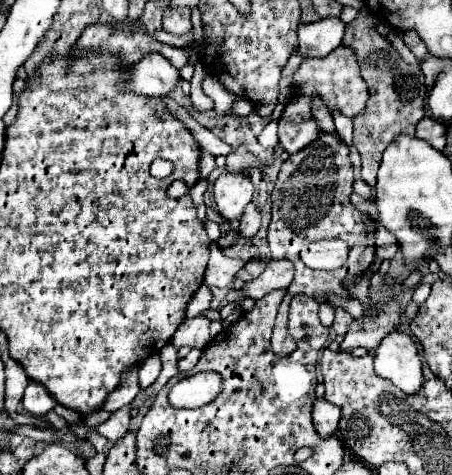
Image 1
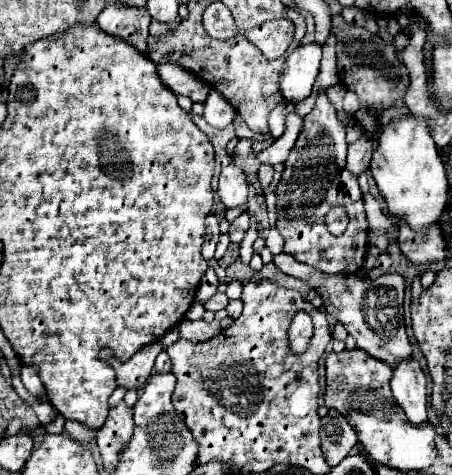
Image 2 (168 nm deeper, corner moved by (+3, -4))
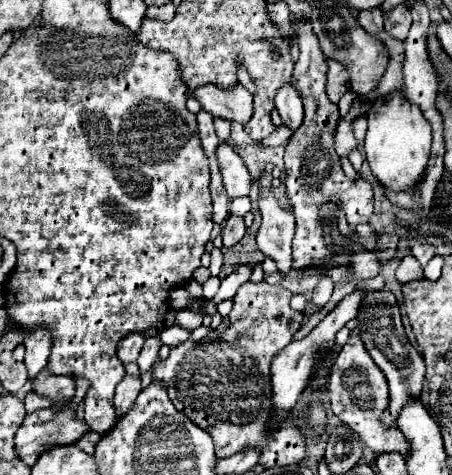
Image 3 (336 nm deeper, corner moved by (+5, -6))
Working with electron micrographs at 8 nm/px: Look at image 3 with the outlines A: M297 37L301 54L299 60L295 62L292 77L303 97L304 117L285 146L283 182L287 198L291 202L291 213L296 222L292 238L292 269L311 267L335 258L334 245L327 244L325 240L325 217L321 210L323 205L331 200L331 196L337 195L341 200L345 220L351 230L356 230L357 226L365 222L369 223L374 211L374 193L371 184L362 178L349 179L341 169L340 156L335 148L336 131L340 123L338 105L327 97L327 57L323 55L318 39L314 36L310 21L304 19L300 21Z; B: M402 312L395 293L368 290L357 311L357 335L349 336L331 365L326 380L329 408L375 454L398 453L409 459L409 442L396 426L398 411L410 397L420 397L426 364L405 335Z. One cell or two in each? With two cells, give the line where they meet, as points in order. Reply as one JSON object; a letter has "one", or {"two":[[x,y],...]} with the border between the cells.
{"A":"one","B":{"two":[[358,334],[366,352],[388,383],[388,405],[381,420],[388,426],[395,426]]}}

